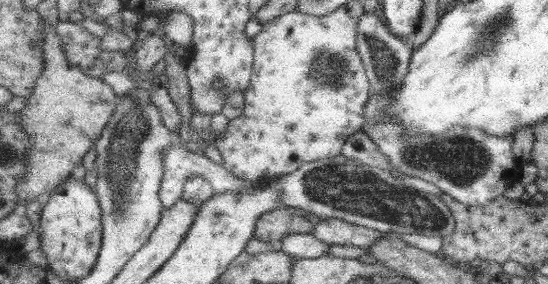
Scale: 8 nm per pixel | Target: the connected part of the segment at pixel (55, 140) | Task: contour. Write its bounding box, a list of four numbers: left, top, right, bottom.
[16,24,119,205]

